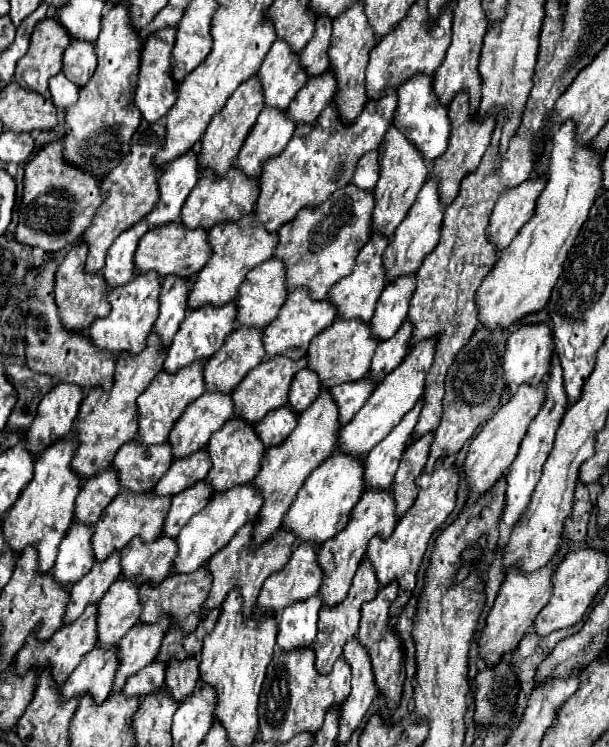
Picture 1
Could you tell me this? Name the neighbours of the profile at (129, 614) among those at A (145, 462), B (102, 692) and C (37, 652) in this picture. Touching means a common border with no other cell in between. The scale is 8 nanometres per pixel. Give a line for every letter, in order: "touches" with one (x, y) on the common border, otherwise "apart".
A: apart
B: touches (108, 645)
C: touches (96, 623)

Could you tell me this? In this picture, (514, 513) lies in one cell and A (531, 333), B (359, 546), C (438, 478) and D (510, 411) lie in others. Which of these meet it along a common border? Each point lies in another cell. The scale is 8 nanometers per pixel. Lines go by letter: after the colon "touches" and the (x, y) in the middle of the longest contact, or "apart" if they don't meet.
A: touches (548, 368)
B: apart
C: apart
D: touches (529, 426)

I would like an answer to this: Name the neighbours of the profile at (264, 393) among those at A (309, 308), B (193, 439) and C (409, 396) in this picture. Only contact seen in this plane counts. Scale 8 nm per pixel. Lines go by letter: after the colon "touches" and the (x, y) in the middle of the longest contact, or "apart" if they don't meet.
A: touches (286, 356)
B: touches (233, 403)
C: apart

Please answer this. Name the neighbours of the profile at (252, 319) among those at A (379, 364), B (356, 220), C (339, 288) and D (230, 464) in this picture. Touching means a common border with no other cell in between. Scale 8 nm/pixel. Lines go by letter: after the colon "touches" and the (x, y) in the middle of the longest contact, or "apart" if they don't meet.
A: apart
B: touches (286, 270)
C: apart
D: apart

